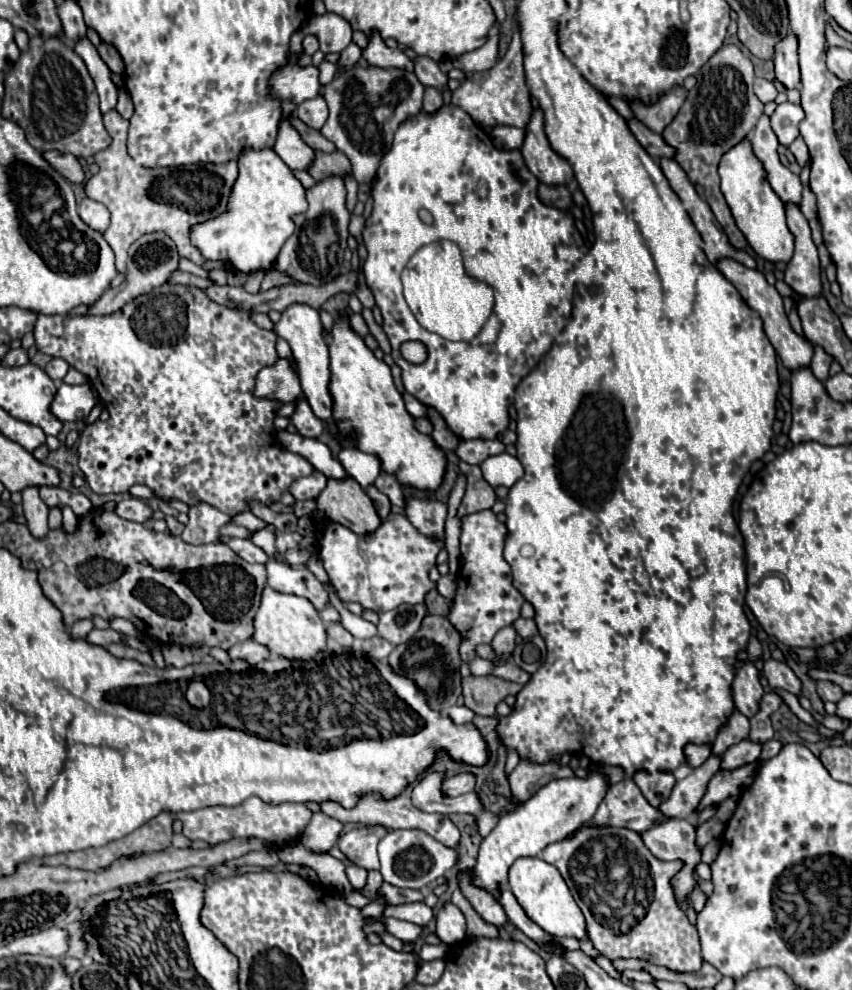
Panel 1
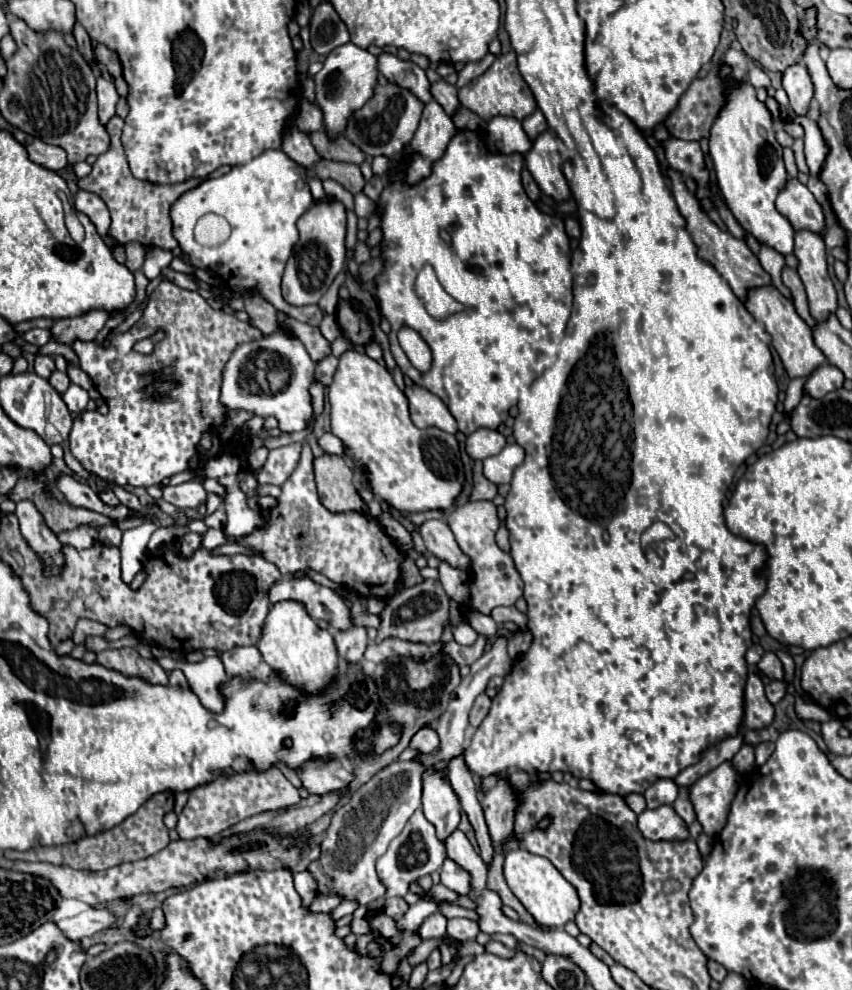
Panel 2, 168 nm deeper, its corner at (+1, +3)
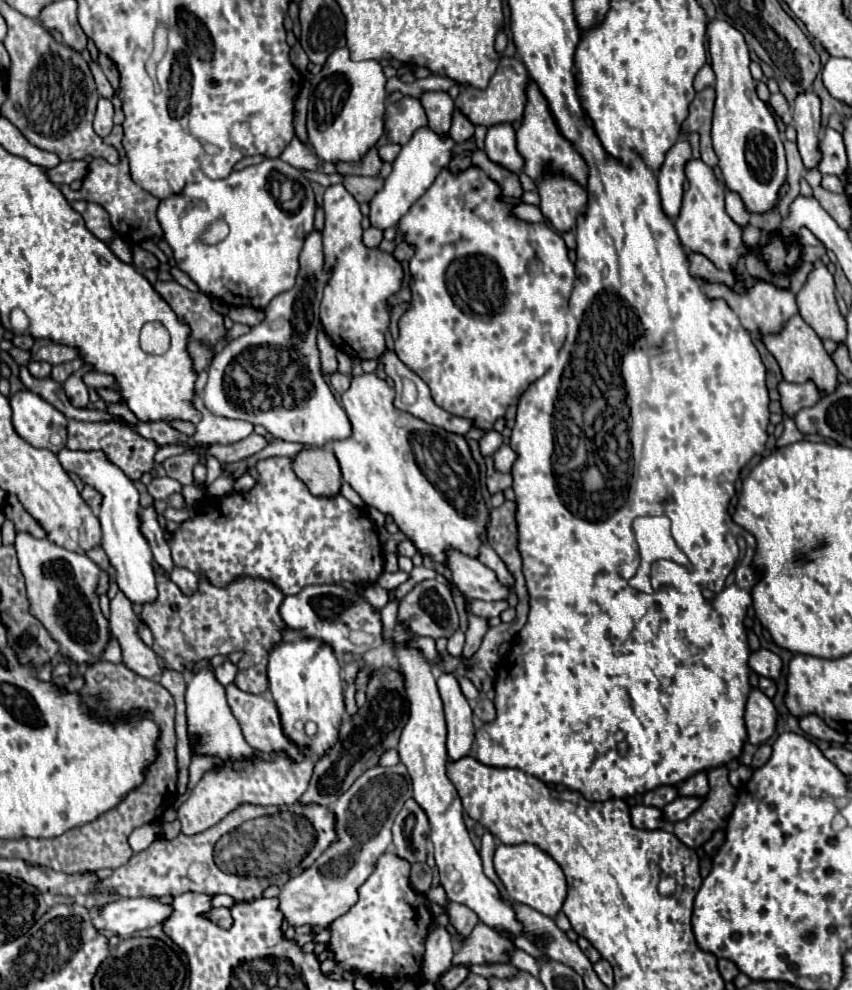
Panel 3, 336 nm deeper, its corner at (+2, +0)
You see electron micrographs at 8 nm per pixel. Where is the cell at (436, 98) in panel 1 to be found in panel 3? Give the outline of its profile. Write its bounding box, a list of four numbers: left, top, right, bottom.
[370,127,454,229]

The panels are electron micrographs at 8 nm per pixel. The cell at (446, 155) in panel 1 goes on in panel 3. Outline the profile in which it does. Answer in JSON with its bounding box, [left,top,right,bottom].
[396,167,574,429]

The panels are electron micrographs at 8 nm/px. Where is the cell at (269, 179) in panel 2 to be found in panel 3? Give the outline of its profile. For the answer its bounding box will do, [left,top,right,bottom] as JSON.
[156,159,316,309]

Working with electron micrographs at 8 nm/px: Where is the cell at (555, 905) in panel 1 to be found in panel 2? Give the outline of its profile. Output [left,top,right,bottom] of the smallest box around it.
[503,848,579,926]

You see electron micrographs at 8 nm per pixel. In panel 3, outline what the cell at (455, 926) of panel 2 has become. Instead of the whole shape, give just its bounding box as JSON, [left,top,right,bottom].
[454,923,516,965]

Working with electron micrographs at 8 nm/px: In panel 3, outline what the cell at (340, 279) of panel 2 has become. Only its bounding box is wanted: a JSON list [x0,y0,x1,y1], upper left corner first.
[364,227,384,247]

